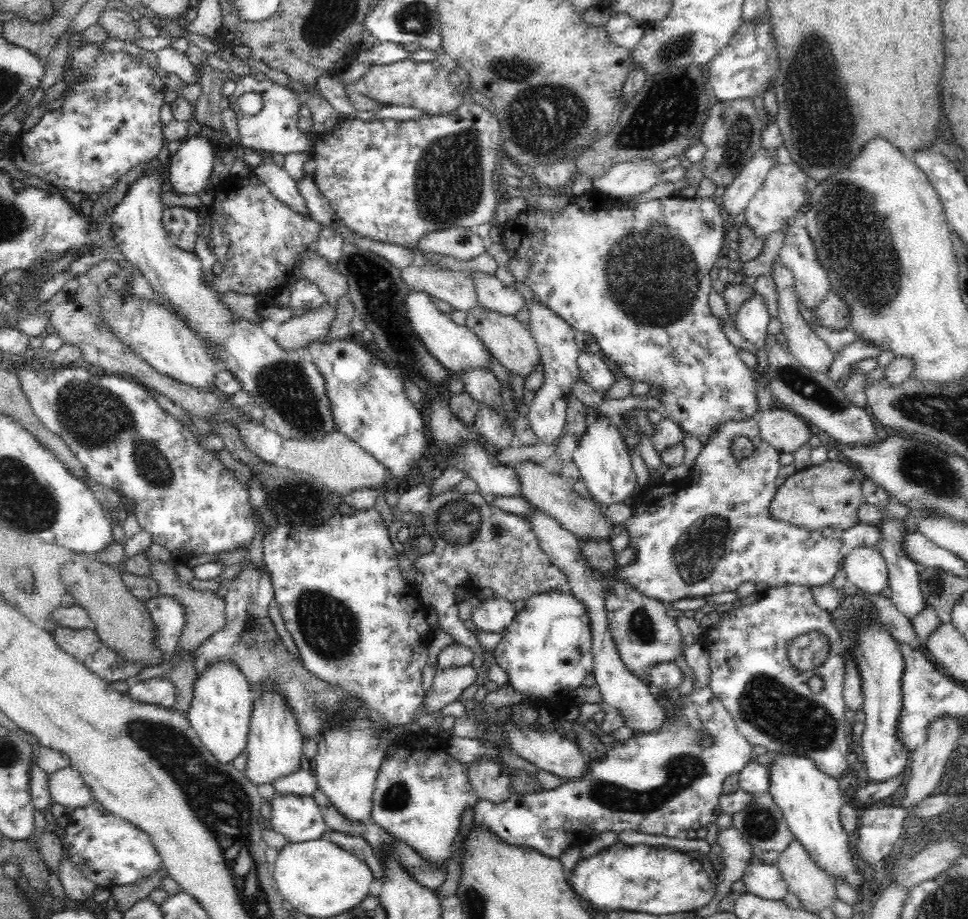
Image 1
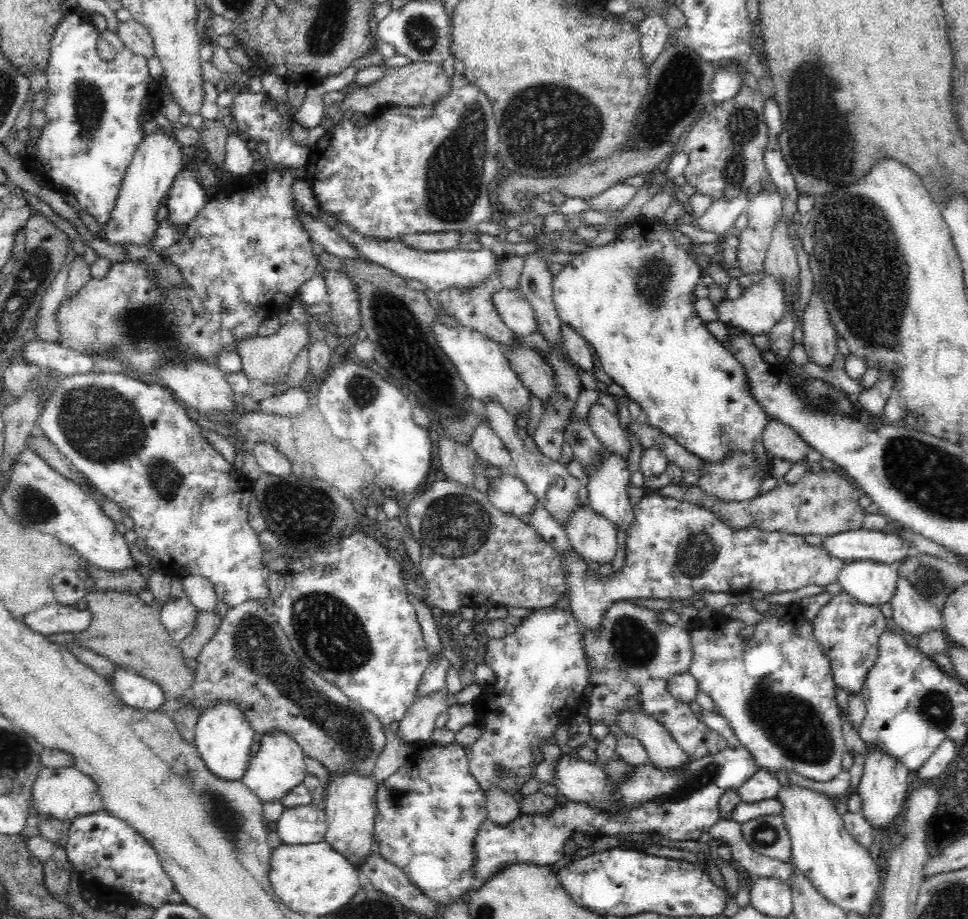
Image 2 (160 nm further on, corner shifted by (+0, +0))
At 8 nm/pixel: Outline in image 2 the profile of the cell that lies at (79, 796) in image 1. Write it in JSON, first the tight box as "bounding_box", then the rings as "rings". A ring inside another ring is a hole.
{"bounding_box":[30,766,106,826],"rings":[[[75,766],[57,769],[42,767],[34,780],[30,809],[38,819],[38,826],[40,818],[58,820],[68,826],[80,816],[106,810],[97,784]]]}

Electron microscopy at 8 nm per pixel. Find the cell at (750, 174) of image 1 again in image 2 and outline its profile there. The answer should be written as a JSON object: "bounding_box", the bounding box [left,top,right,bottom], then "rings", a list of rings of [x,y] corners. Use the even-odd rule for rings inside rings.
{"bounding_box":[693,193,748,238],"rings":[[[742,193],[733,199],[712,201],[700,218],[694,218],[693,224],[704,232],[714,232],[721,238],[725,237],[732,227],[732,222],[736,220],[736,216],[747,210],[748,205],[747,193]]]}

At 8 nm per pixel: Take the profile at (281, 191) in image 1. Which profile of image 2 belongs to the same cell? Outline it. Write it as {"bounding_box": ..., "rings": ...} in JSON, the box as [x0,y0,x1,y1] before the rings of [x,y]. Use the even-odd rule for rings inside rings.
{"bounding_box":[297,208,370,263],"rings":[[[299,208],[297,213],[303,228],[308,232],[311,242],[324,252],[338,258],[360,259],[360,261],[370,263],[351,242],[340,236],[337,230],[330,228],[324,221],[316,221],[312,215],[300,211]]]}

